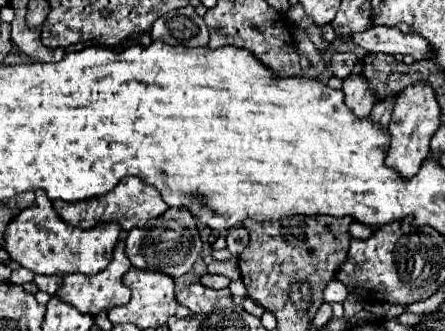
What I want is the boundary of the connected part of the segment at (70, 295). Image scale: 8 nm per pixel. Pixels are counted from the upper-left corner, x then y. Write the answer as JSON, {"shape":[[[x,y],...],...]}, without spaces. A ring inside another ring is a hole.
{"shape":[[[119,240],[115,250],[113,250],[113,260],[109,262],[109,266],[105,270],[101,270],[99,274],[93,274],[93,276],[85,276],[85,274],[67,274],[63,276],[63,286],[61,290],[57,290],[57,296],[69,304],[73,304],[79,312],[85,312],[85,314],[99,314],[101,310],[109,310],[113,306],[119,306],[119,304],[127,304],[129,302],[129,296],[131,296],[131,290],[123,284],[123,274],[131,268],[131,262],[129,258],[125,258],[125,242]]]}

